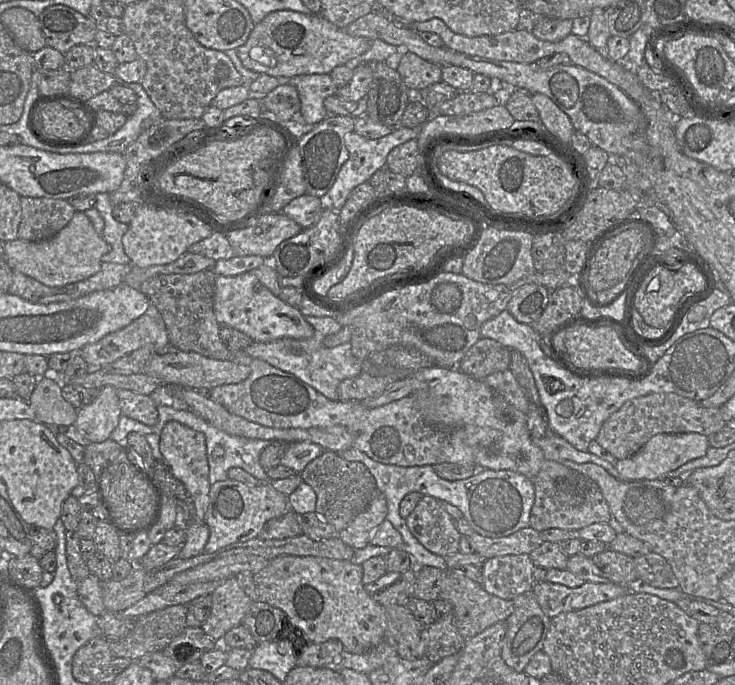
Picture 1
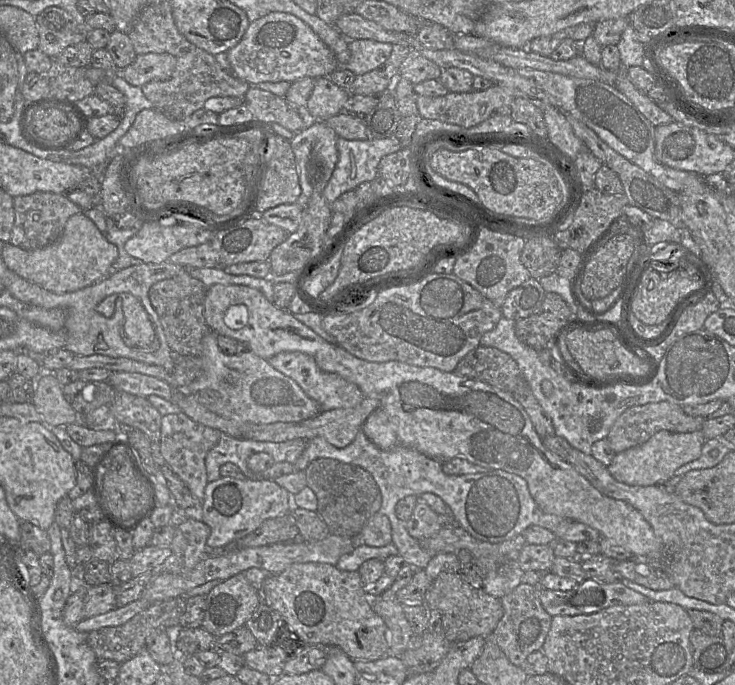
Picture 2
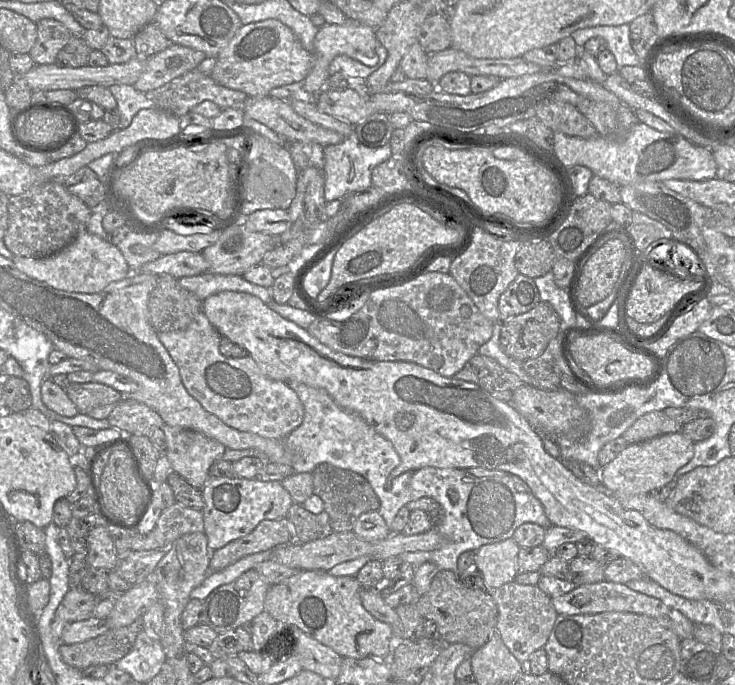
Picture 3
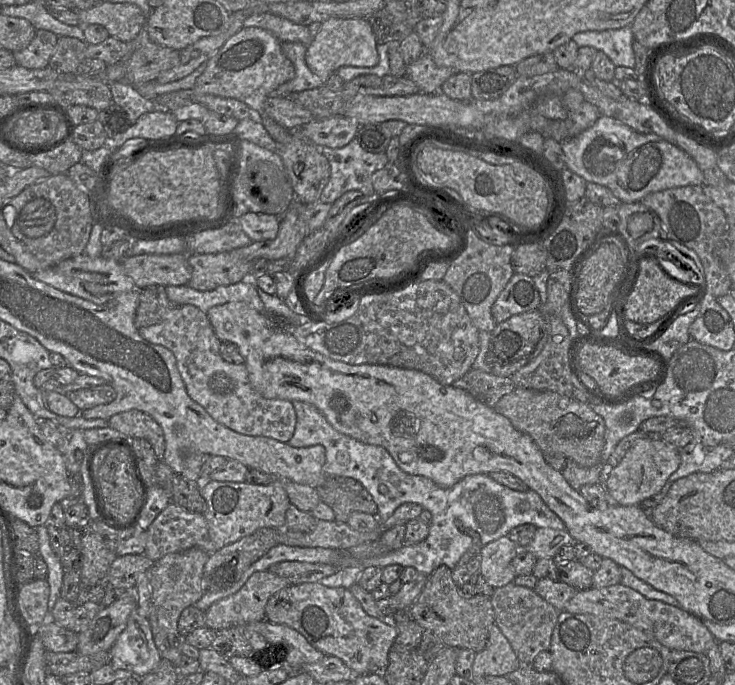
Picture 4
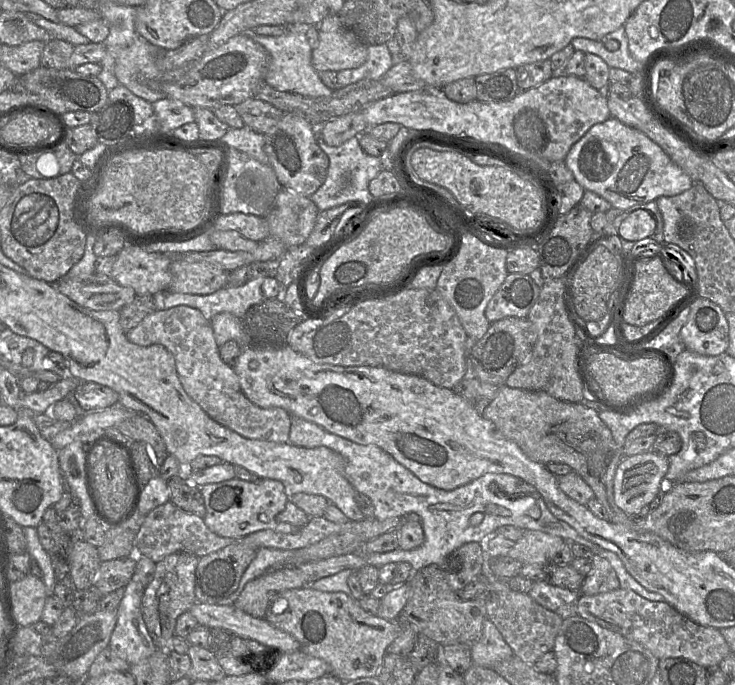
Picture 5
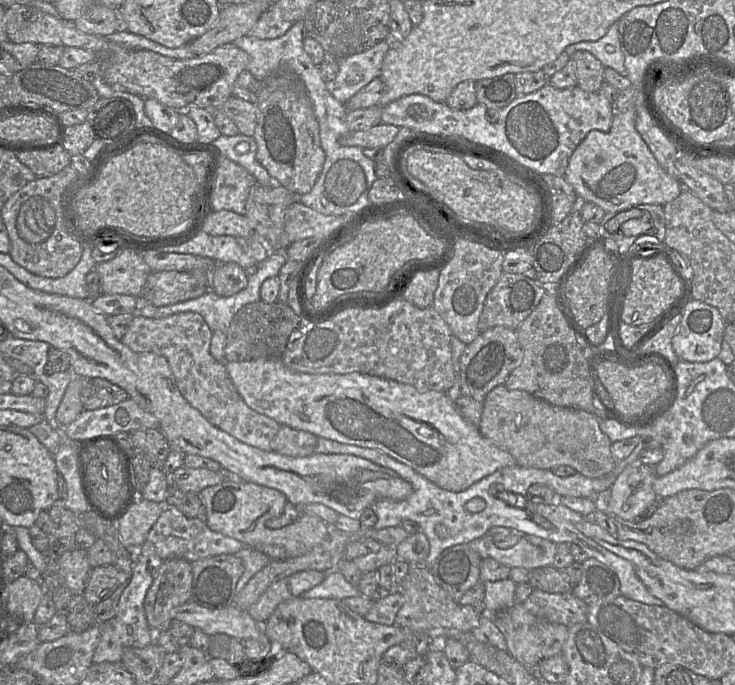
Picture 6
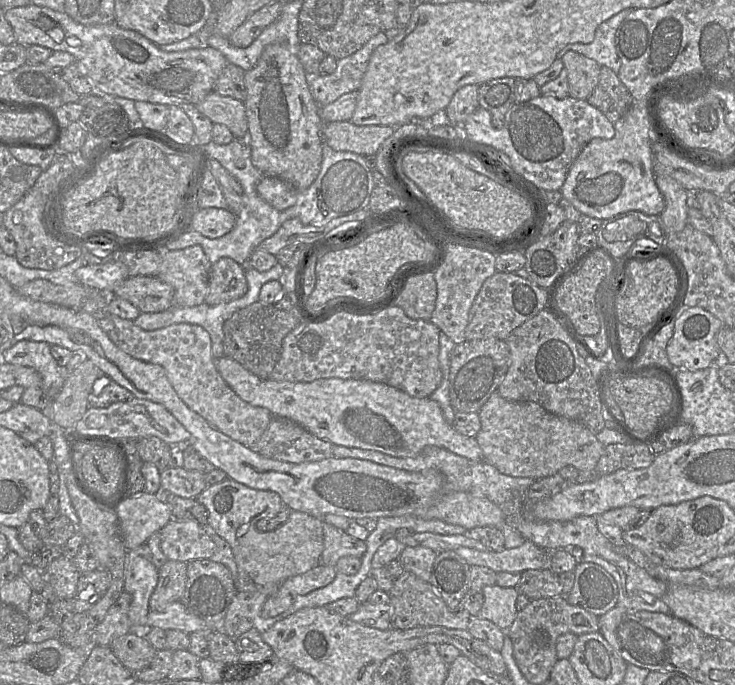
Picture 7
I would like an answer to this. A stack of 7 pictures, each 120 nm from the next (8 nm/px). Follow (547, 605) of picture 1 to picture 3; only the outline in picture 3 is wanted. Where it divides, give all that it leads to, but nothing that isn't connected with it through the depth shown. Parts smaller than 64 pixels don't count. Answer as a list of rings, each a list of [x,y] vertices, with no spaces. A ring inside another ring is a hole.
[[[600,581],[578,585],[566,594],[551,597],[551,602],[558,615],[630,612],[646,615],[657,620],[662,626],[671,630],[681,641],[693,637],[694,624],[680,611],[668,607],[660,599],[634,591],[623,583]]]

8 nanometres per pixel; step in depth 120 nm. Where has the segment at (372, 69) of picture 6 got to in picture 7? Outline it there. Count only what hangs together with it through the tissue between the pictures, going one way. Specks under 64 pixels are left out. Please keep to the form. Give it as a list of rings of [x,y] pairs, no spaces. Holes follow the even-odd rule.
[[[386,30],[379,32],[352,55],[339,59],[334,73],[310,76],[310,90],[319,107],[333,103],[352,91],[359,90],[372,53],[377,47],[388,43],[385,32]]]

